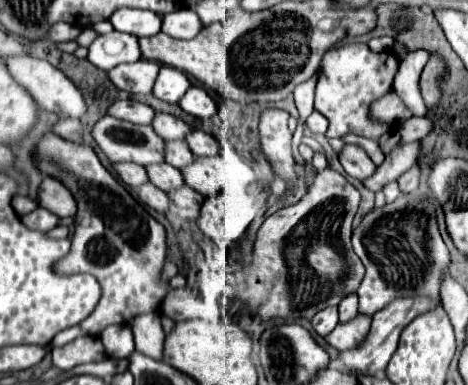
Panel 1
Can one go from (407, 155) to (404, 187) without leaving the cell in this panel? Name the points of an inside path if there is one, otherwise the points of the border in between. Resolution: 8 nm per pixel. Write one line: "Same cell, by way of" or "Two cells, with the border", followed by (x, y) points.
Two cells, with the border (396, 181), (403, 173), (406, 173), (409, 169), (411, 169), (411, 167), (414, 167), (417, 164)

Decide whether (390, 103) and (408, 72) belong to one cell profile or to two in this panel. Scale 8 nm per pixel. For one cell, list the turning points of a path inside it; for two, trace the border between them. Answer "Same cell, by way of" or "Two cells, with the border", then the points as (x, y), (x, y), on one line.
Two cells, with the border (392, 88), (397, 92), (397, 95), (399, 95), (399, 97), (405, 102), (405, 105), (408, 105), (408, 108), (413, 112), (414, 116)

